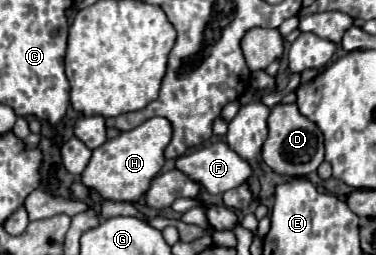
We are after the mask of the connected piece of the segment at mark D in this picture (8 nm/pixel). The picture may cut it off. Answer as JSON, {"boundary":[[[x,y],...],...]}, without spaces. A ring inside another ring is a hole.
{"boundary":[[[277,103],[271,109],[269,115],[269,137],[263,145],[263,161],[277,173],[287,177],[297,175],[309,175],[311,171],[317,171],[317,167],[323,163],[323,135],[319,127],[309,121],[305,115],[299,113],[297,105],[283,105]]]}

